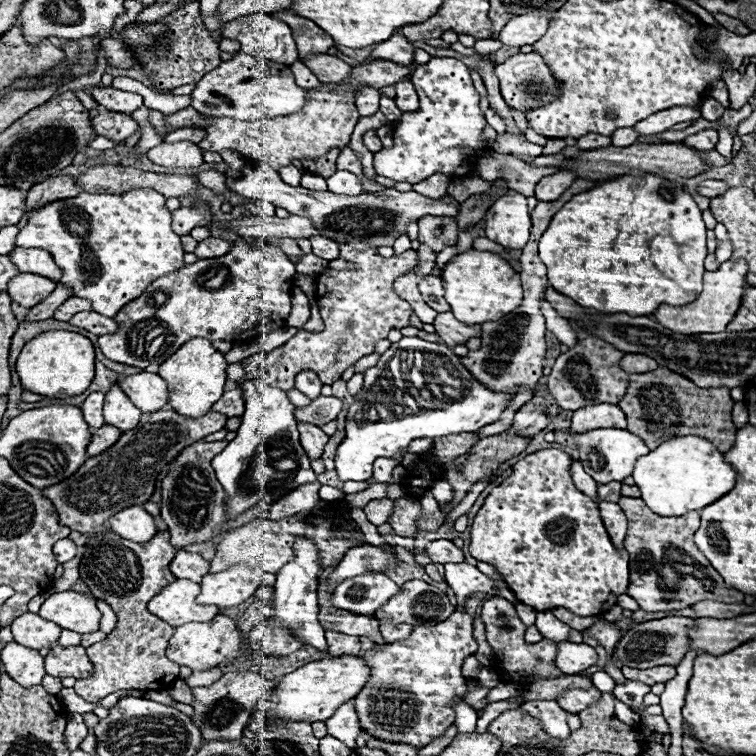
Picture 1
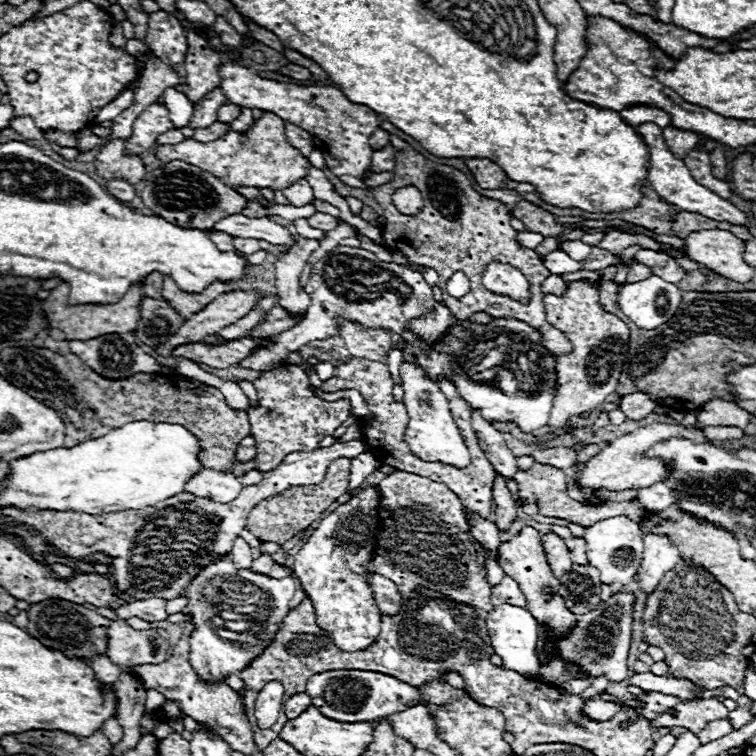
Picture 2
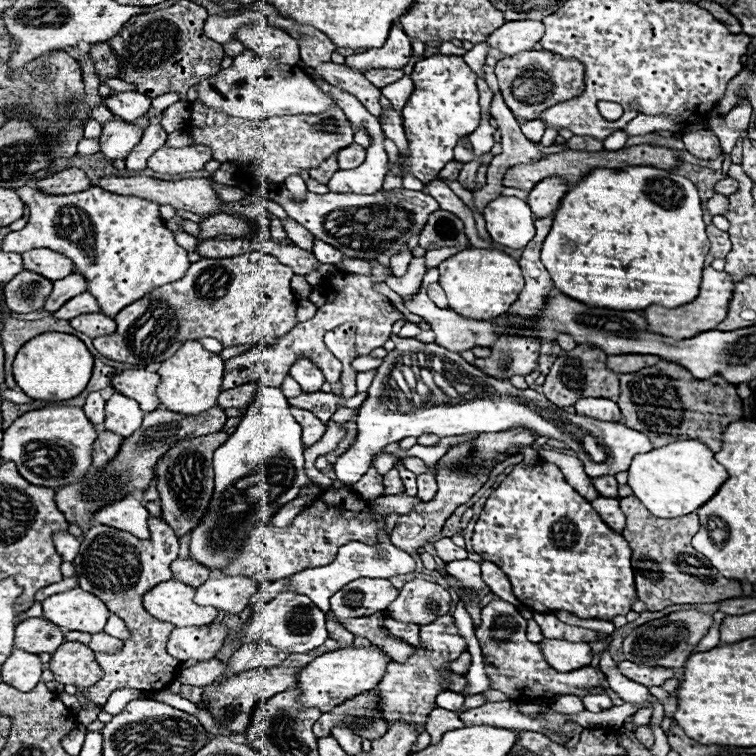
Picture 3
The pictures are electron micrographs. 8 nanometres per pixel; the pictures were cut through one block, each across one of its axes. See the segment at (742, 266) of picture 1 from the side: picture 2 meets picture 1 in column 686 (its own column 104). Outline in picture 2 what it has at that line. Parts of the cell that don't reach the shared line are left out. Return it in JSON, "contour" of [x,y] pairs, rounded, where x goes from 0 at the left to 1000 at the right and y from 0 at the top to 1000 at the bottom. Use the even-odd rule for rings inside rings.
{"contour":[[[82,373],[58,397],[58,413],[63,418],[63,426],[69,429],[69,434],[82,437],[90,450],[116,450],[116,447],[127,447],[127,444],[138,444],[138,442],[159,442],[159,439],[177,439],[180,437],[180,429],[185,423],[185,397],[190,392],[185,376],[175,376],[172,384],[164,389],[164,394],[153,402],[93,405],[90,392],[93,392],[93,378],[87,373]]]}

